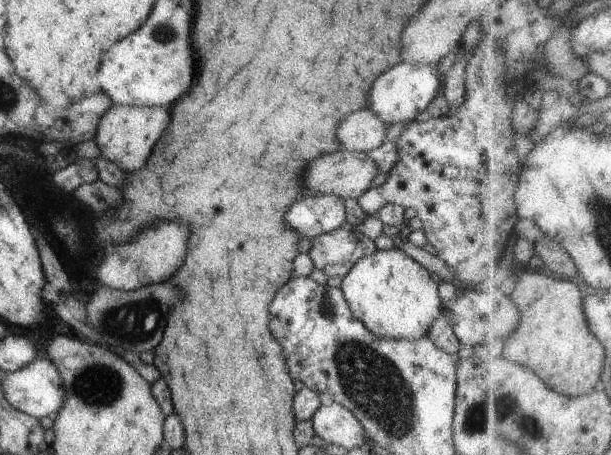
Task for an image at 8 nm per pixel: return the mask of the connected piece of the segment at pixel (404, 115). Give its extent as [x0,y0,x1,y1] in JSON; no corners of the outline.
[367,62,443,125]

